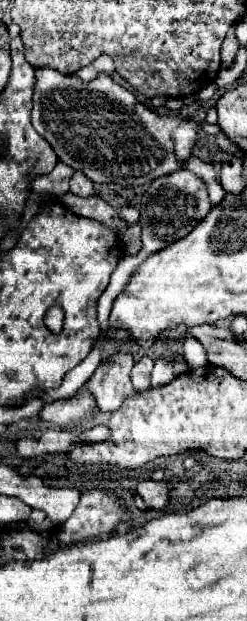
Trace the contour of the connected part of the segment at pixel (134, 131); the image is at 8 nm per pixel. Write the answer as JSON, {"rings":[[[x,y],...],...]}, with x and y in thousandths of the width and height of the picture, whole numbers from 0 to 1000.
{"rings":[[[146,110],[146,138],[130,155],[121,196],[162,219],[178,219],[219,238],[243,261],[348,280],[389,296],[494,296],[583,300],[632,283],[664,283],[737,271],[737,261],[777,251],[794,232],[802,196],[761,196],[713,184],[640,184],[567,167],[534,148],[478,138],[445,122],[405,119],[372,132],[340,135],[308,122],[243,119],[211,110]]]}

